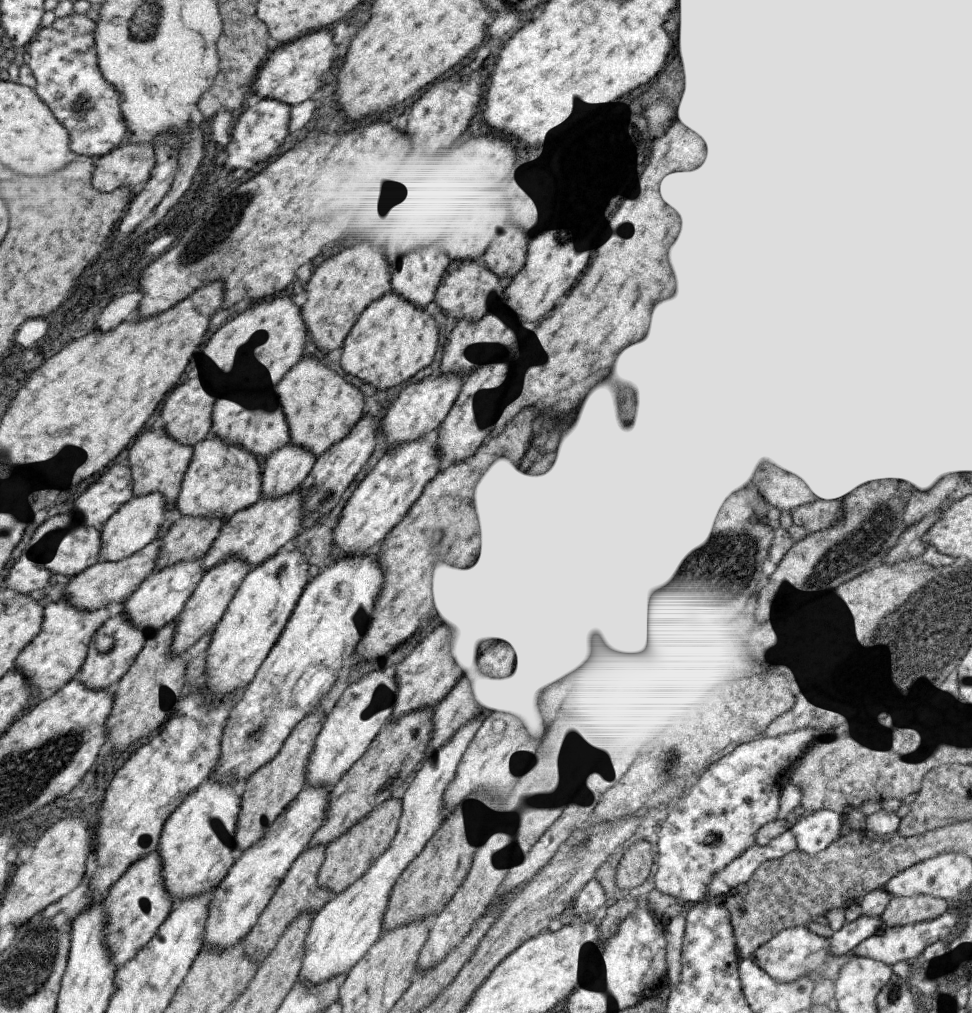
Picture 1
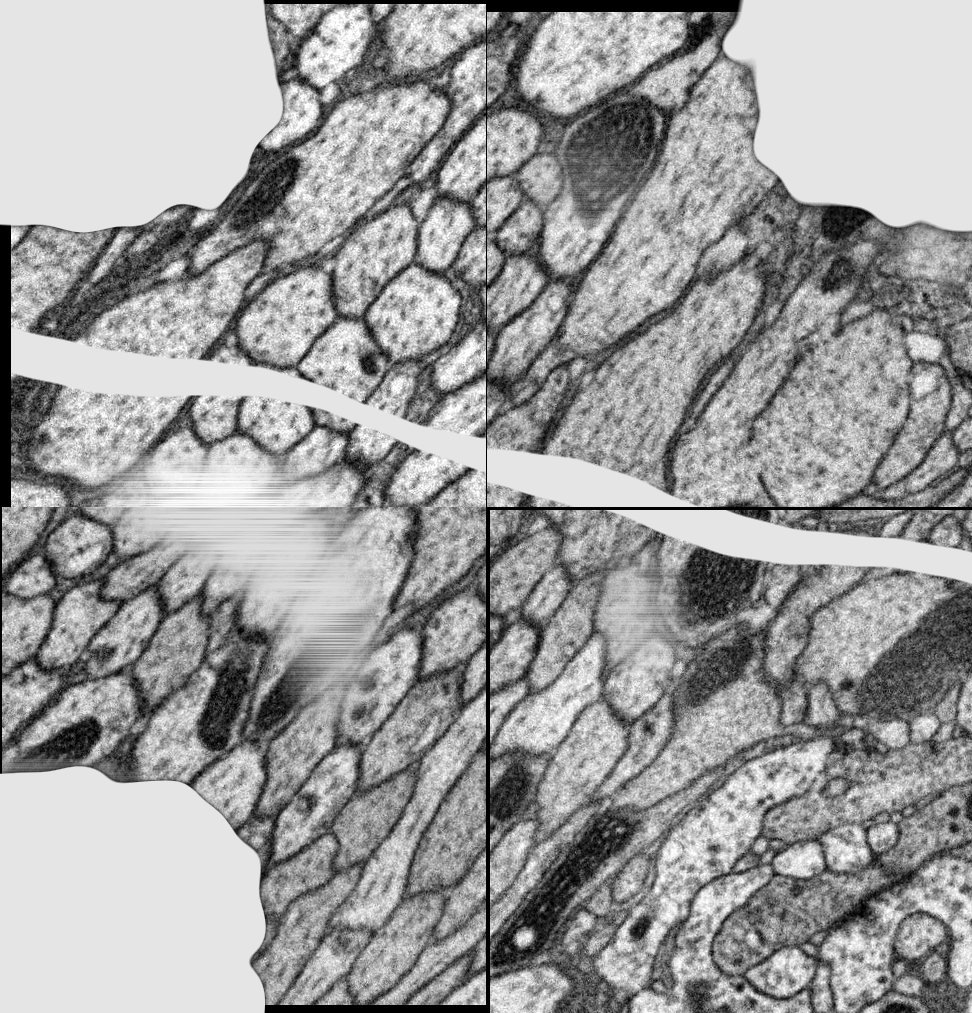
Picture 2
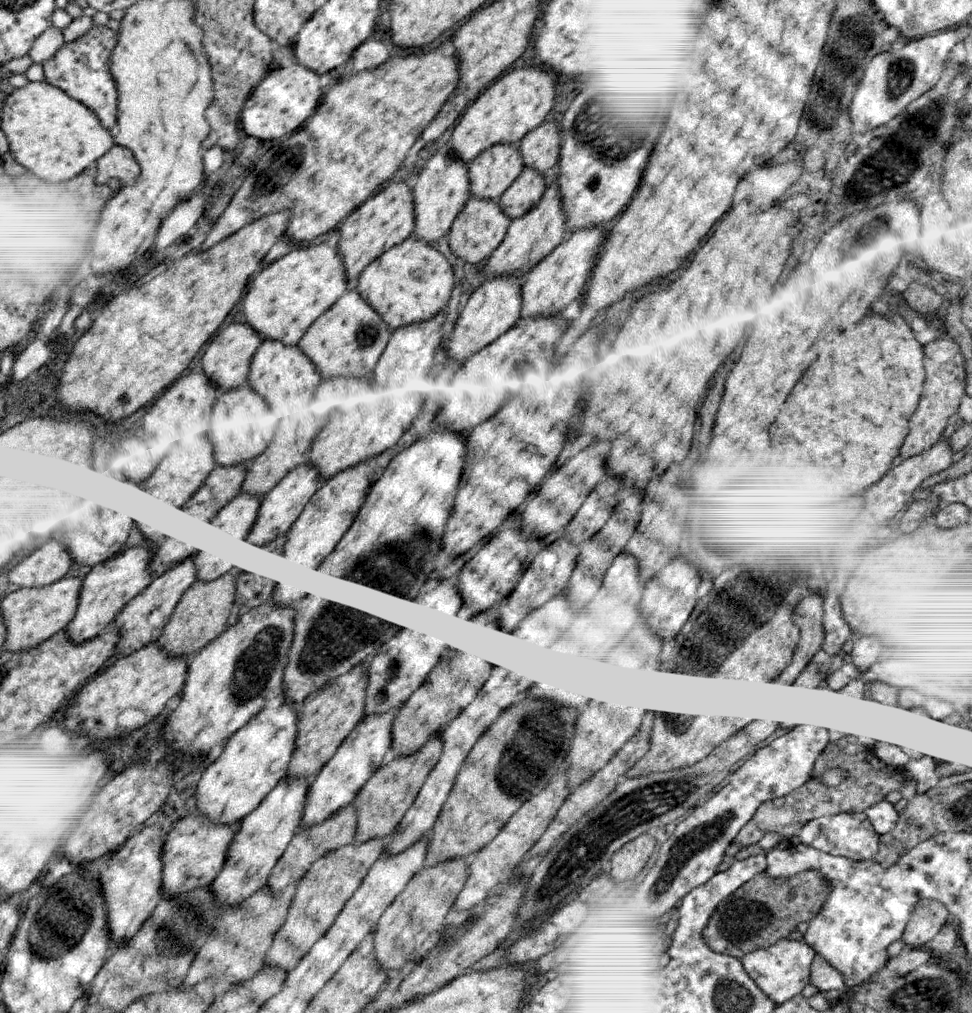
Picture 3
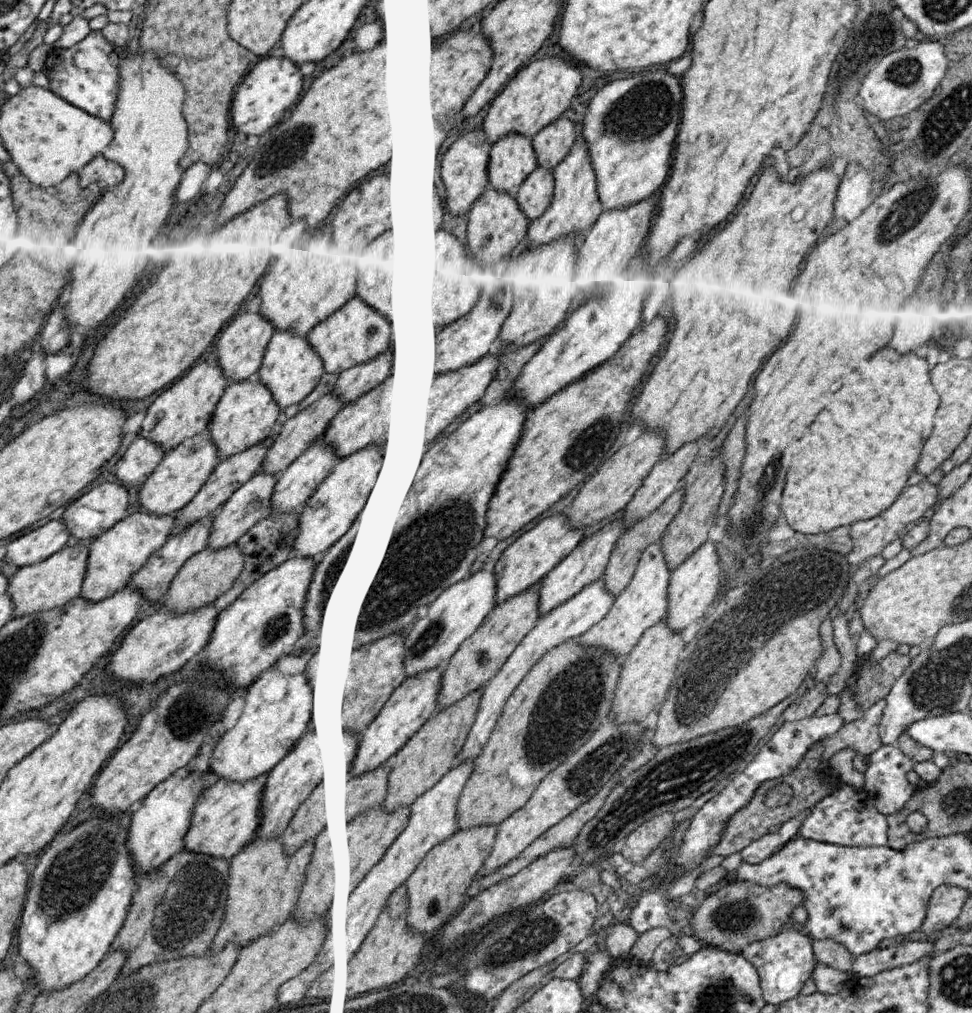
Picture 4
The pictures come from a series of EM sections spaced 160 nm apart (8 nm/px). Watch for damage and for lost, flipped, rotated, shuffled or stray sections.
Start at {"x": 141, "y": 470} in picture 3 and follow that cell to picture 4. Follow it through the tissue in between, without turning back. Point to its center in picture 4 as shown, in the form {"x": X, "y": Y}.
{"x": 141, "y": 458}

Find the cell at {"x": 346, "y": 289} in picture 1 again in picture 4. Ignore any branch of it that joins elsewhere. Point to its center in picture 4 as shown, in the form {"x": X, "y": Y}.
{"x": 378, "y": 205}

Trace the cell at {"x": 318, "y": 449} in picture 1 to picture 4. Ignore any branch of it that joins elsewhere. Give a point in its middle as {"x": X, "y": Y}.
{"x": 356, "y": 334}

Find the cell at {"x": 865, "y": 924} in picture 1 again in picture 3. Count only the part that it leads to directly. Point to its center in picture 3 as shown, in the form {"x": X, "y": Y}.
{"x": 700, "y": 993}

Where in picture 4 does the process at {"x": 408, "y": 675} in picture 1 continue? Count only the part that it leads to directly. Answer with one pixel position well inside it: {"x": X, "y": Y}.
{"x": 521, "y": 566}

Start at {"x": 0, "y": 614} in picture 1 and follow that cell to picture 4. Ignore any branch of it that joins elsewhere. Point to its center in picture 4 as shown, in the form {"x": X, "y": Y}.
{"x": 44, "y": 587}

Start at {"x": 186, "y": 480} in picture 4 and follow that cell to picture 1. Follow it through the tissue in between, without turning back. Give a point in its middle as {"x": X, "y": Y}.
{"x": 136, "y": 526}

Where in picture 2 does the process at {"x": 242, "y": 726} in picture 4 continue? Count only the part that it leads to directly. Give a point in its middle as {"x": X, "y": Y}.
{"x": 221, "y": 800}

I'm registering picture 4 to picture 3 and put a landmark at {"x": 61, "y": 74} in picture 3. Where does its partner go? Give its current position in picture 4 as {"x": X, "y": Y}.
{"x": 47, "y": 76}

